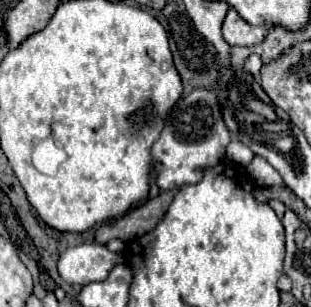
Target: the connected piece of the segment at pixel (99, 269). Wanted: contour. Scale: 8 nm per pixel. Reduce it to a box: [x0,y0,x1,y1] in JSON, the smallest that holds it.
[57,242,119,286]

